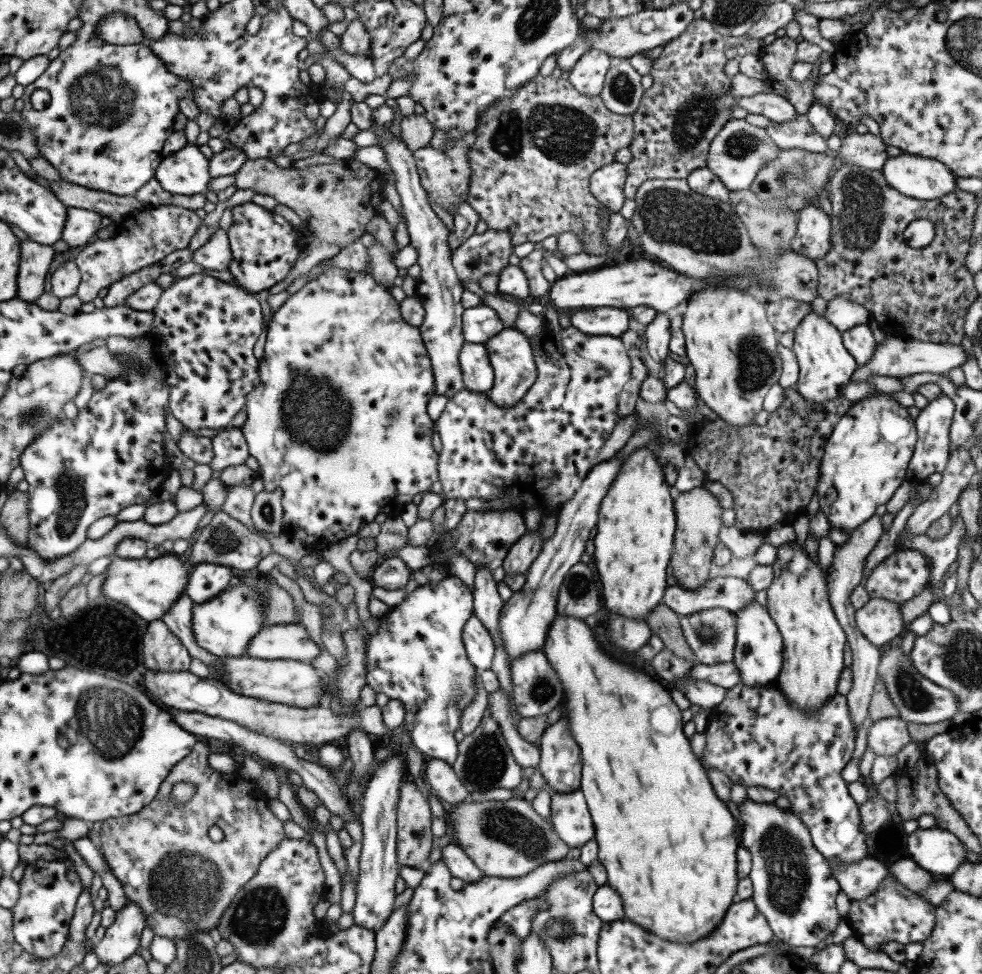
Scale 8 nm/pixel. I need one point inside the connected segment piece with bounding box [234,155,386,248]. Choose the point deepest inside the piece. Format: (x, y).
(336, 200)

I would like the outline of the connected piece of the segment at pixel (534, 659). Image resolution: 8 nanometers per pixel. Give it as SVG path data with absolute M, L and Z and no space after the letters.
M541 649L527 652L527 654L511 660L509 672L511 684L513 684L513 702L515 702L515 709L520 718L535 718L535 716L547 714L553 708L561 705L563 694L561 682Z

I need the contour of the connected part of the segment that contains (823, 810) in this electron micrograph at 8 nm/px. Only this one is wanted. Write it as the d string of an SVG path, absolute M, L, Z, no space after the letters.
M737 683L735 686L728 688L725 691L725 697L721 703L715 705L714 707L708 708L708 724L704 729L703 736L705 738L705 747L703 753L701 753L701 759L699 762L701 766L707 771L707 768L715 768L719 772L723 772L727 778L733 784L739 784L739 786L763 786L771 792L777 792L783 798L787 798L789 802L788 812L793 813L793 816L797 817L805 828L807 828L810 834L811 844L817 849L817 852L823 855L823 858L829 861L841 861L841 863L853 863L863 859L867 856L866 846L865 846L865 834L861 832L861 822L859 808L857 803L849 796L847 792L847 782L841 777L841 769L849 762L851 759L851 754L853 754L854 743L856 742L856 732L853 729L853 721L849 717L849 708L846 705L845 695L840 695L835 693L835 695L829 697L825 703L821 703L821 707L817 707L817 710L813 711L799 711L797 707L793 707L785 696L781 694L778 688L774 684L767 685L757 685L757 687L743 685L743 683Z

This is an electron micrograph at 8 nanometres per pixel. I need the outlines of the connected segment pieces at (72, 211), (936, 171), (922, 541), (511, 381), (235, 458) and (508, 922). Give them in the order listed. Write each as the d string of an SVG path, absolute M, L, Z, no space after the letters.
M66 207L64 229L61 240L65 240L69 248L83 247L99 230L102 216L89 209Z
M901 153L887 157L880 170L893 190L909 198L933 200L955 190L953 172L937 160Z
M957 515L955 520L952 521L949 533L939 540L931 541L924 534L909 537L911 549L930 558L931 564L933 564L930 572L930 584L938 583L950 564L955 560L961 534L965 534L965 527L961 517Z
M507 327L487 339L484 345L491 369L493 369L493 384L487 392L487 396L499 408L511 408L523 398L537 376L529 339L517 329Z
M224 427L210 439L213 456L209 466L213 471L213 477L218 476L227 466L243 464L249 456L240 427Z
M538 897L537 900L521 901L513 908L505 911L498 920L503 926L507 926L517 936L518 942L521 943L530 932L533 915L537 911L541 911L541 908L545 908L545 906L545 900Z

